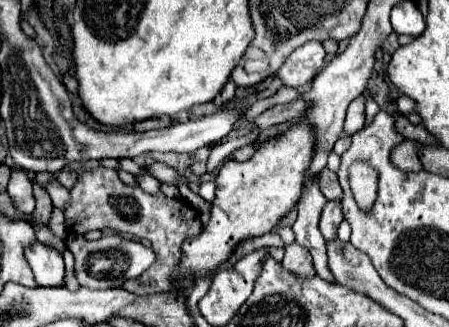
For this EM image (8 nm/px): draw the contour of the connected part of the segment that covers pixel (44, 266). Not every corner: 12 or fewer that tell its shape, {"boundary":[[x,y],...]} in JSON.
{"boundary":[[37,242],[25,258],[39,286],[63,286],[57,250]]}

